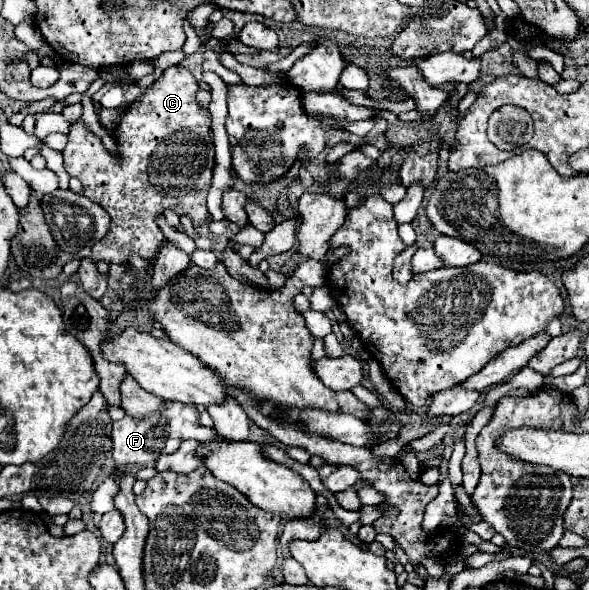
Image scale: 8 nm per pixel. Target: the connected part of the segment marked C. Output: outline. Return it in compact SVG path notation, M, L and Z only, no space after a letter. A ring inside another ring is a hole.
M167 68L163 76L147 88L141 100L123 114L115 130L121 158L111 156L81 118L71 124L69 142L63 150L65 170L79 178L85 196L103 206L111 216L109 234L93 246L95 262L127 264L131 252L151 260L165 242L163 232L155 224L155 218L161 216L165 208L171 208L179 216L189 216L195 226L207 224L209 212L205 198L211 184L211 154L215 154L215 148L211 114L197 104L197 90L199 82L187 68Z

